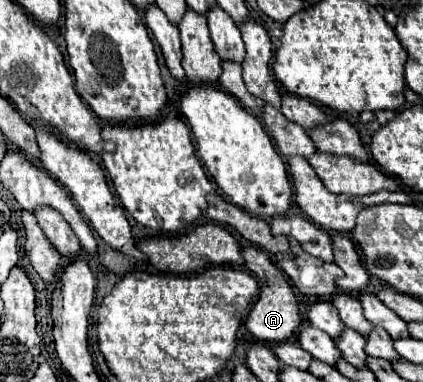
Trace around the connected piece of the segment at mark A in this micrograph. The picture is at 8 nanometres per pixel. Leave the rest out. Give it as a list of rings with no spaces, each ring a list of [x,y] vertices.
[[[245,248],[245,266],[249,272],[255,274],[255,278],[259,280],[261,292],[259,298],[255,302],[255,306],[249,312],[249,318],[245,322],[247,330],[259,340],[259,342],[267,342],[267,344],[281,344],[291,340],[297,334],[297,328],[301,326],[301,314],[299,314],[299,306],[297,306],[297,298],[287,282],[287,278],[283,276],[283,272],[271,262],[271,258],[259,250],[259,248]]]

